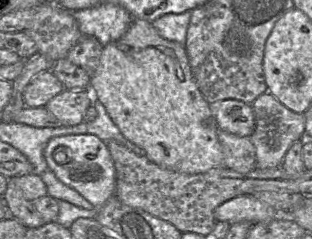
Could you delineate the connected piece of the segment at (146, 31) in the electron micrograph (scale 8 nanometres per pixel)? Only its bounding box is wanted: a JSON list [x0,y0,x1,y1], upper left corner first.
[91,19,223,174]

